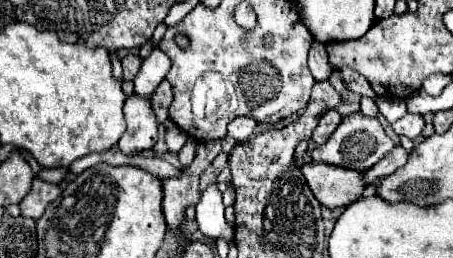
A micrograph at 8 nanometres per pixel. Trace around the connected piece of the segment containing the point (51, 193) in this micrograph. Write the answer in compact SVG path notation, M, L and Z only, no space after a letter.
M34 178L30 194L20 202L22 216L38 220L44 214L46 206L60 196L60 192L62 192L62 188L58 184L50 184L50 182L44 182L40 178Z

